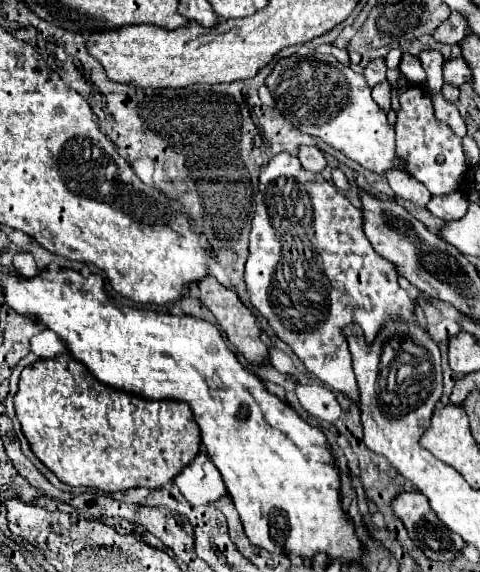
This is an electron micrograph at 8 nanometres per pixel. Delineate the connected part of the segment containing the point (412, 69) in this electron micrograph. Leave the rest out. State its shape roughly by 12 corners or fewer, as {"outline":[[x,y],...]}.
{"outline":[[403,56],[399,68],[411,82],[425,80],[419,60]]}

